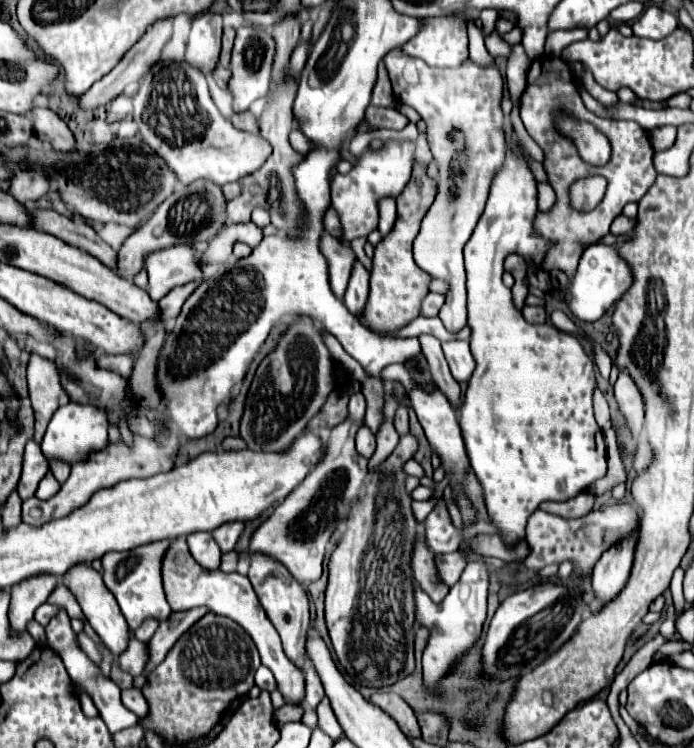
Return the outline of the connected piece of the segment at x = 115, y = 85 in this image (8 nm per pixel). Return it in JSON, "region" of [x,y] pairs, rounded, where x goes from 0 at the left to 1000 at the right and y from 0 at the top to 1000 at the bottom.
{"region":[[[236,23],[231,28],[225,28],[219,36],[213,36],[213,41],[205,47],[205,52],[199,52],[199,57],[193,57],[182,74],[170,82],[170,87],[156,98],[150,100],[144,108],[138,108],[121,127],[112,130],[112,143],[118,148],[133,148],[133,146],[141,146],[147,140],[156,140],[161,132],[167,132],[187,111],[196,111],[207,98],[210,98],[210,90],[216,90],[216,84],[225,84],[225,79],[231,76],[233,71],[233,63],[245,55],[248,49],[248,31],[251,25],[248,23]]]}

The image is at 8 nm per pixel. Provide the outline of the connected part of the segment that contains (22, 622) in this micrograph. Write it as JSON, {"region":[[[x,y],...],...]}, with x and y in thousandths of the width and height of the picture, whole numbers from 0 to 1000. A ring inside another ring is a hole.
{"region":[[[61,769],[61,774],[37,774],[37,779],[26,779],[17,785],[17,806],[14,806],[14,841],[17,849],[29,849],[37,844],[40,833],[49,828],[49,817],[69,803],[72,793],[81,785],[78,769]]]}

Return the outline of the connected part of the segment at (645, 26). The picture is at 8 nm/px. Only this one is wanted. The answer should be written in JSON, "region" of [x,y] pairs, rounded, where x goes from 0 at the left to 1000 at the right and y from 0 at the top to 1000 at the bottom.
{"region":[[[937,7],[928,12],[928,17],[914,28],[911,41],[916,49],[931,49],[931,52],[957,52],[963,49],[971,39],[977,36],[977,25],[954,15],[945,7]]]}

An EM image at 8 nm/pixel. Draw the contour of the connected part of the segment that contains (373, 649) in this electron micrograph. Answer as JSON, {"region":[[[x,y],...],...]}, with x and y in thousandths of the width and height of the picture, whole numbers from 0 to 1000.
{"region":[[[591,579],[576,582],[576,592],[568,606],[530,635],[527,662],[522,662],[522,672],[510,672],[510,683],[504,683],[504,694],[499,697],[501,707],[473,753],[476,769],[467,803],[470,838],[490,889],[507,913],[519,918],[562,918],[576,910],[576,905],[597,897],[597,785],[591,763],[591,731],[597,729],[599,694],[591,680],[594,667],[582,656],[585,635],[579,632],[579,622],[594,614],[599,603],[602,587]]]}

